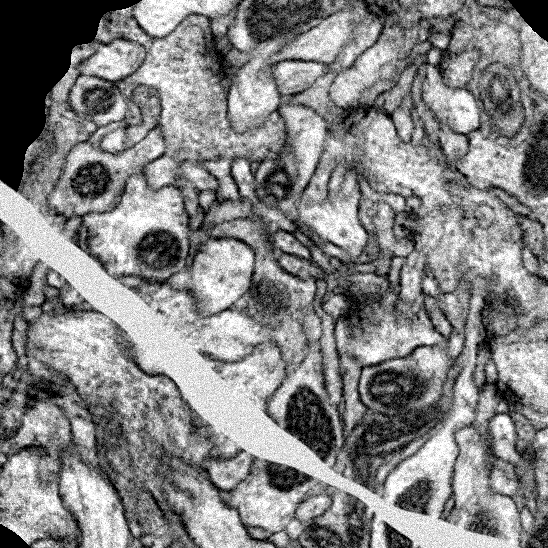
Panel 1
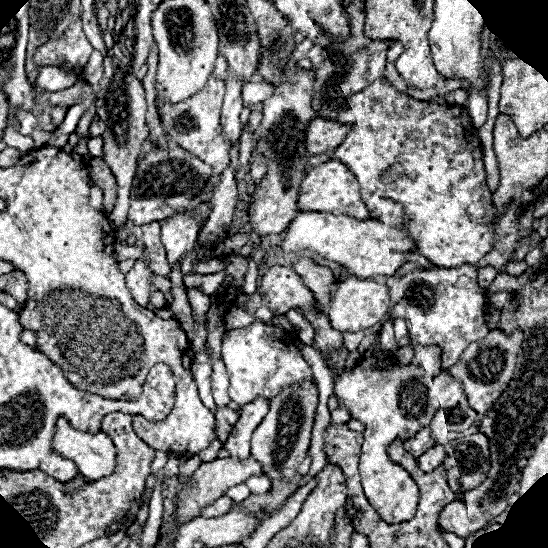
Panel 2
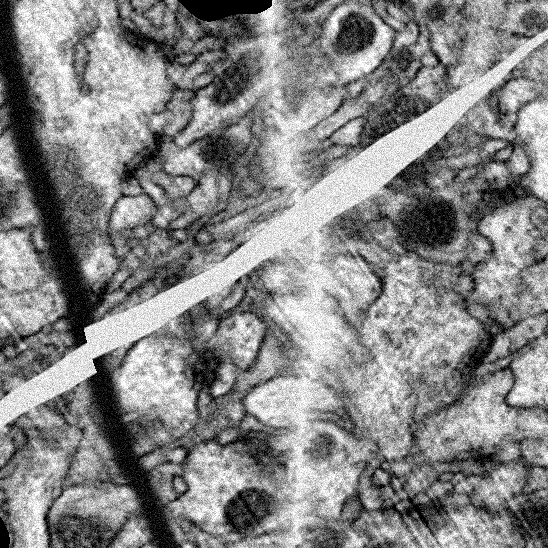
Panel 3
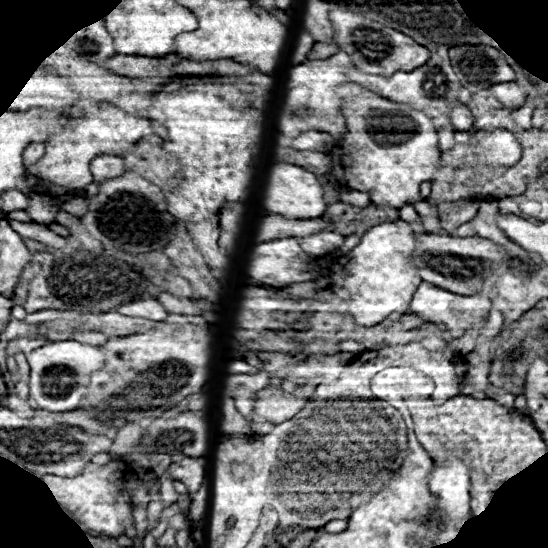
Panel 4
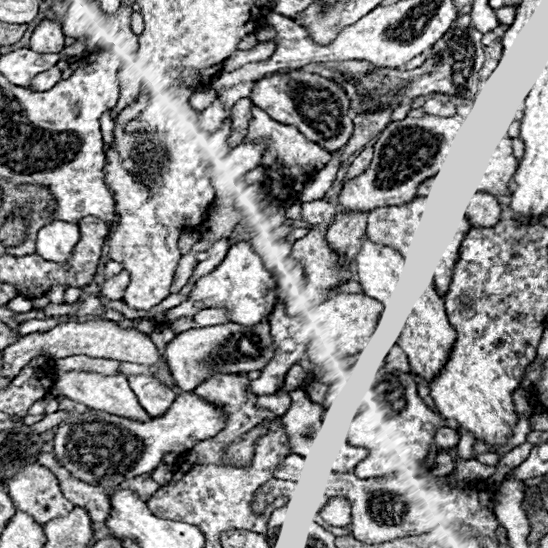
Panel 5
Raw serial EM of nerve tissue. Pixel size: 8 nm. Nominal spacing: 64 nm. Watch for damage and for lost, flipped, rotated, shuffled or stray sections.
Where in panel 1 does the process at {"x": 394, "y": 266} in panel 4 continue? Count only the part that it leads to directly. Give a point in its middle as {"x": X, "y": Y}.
{"x": 335, "y": 221}

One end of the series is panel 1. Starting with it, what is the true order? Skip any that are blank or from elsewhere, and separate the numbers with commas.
1, 5, 2, 3, 4

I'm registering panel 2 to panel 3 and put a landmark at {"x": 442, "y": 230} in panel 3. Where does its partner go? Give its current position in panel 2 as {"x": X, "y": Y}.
{"x": 342, "y": 64}

